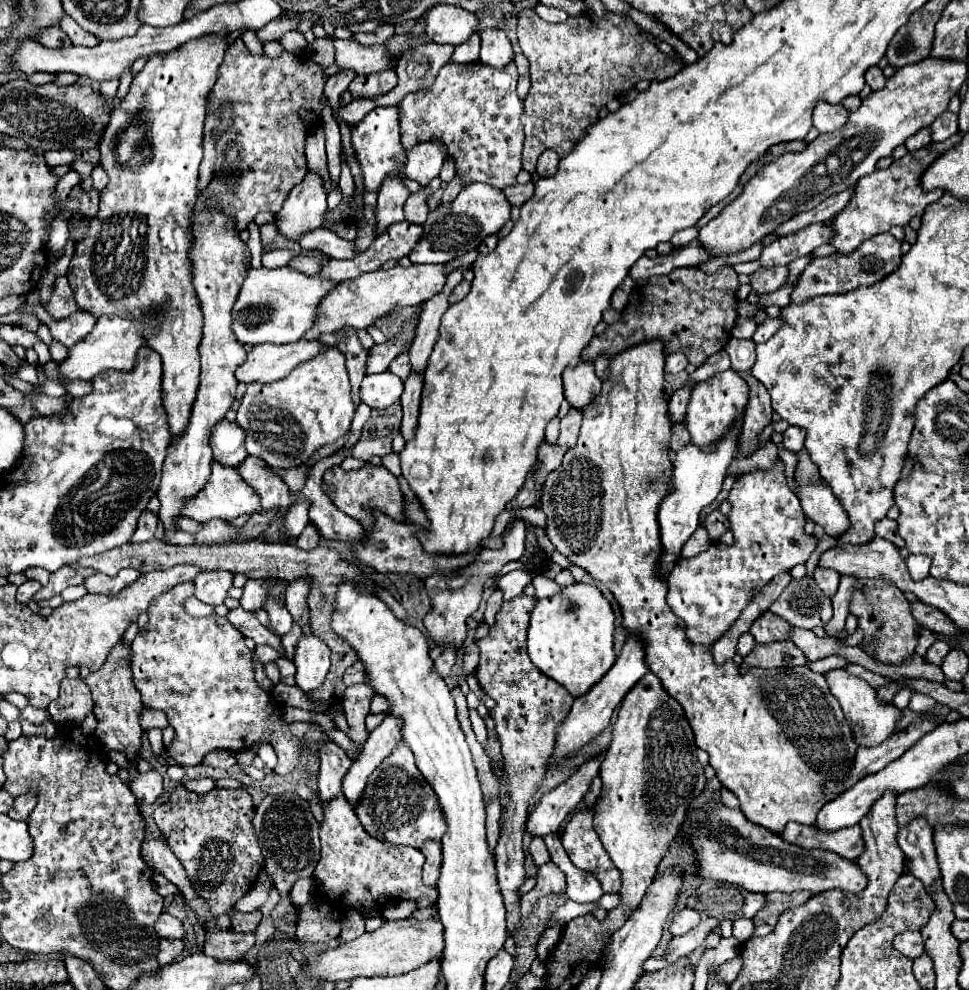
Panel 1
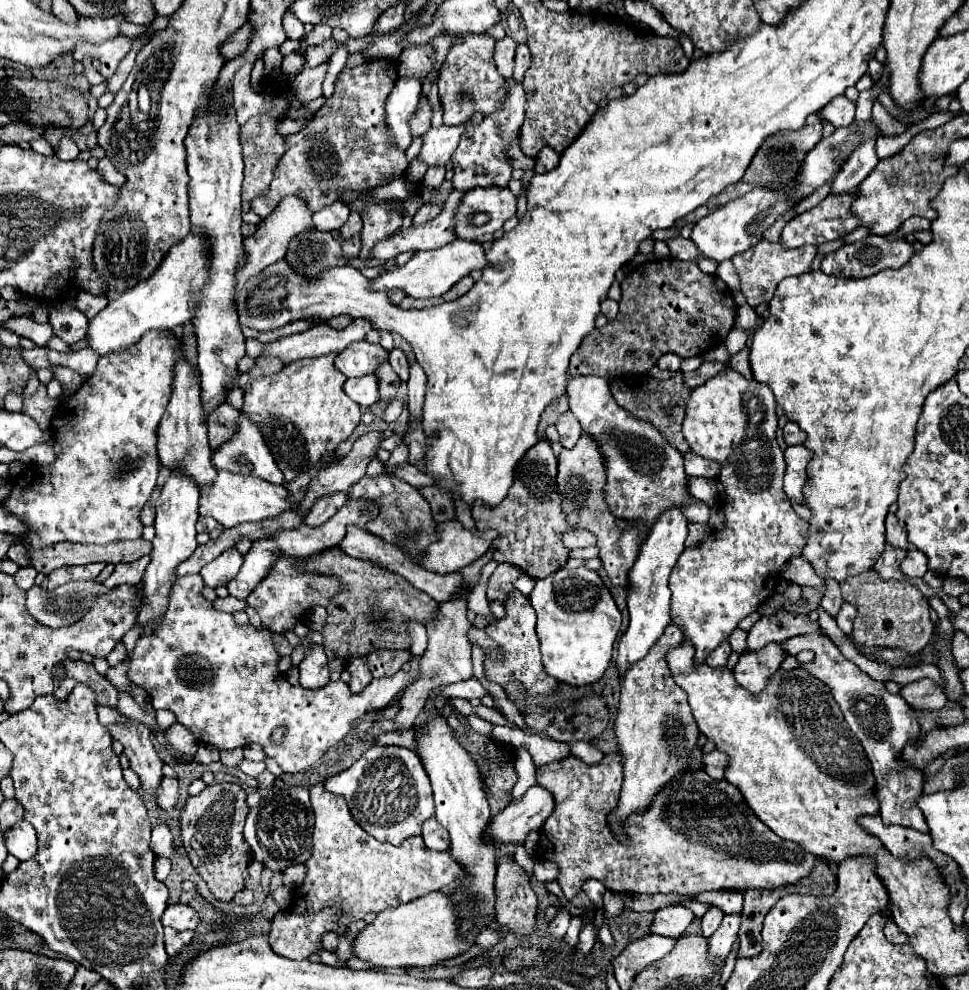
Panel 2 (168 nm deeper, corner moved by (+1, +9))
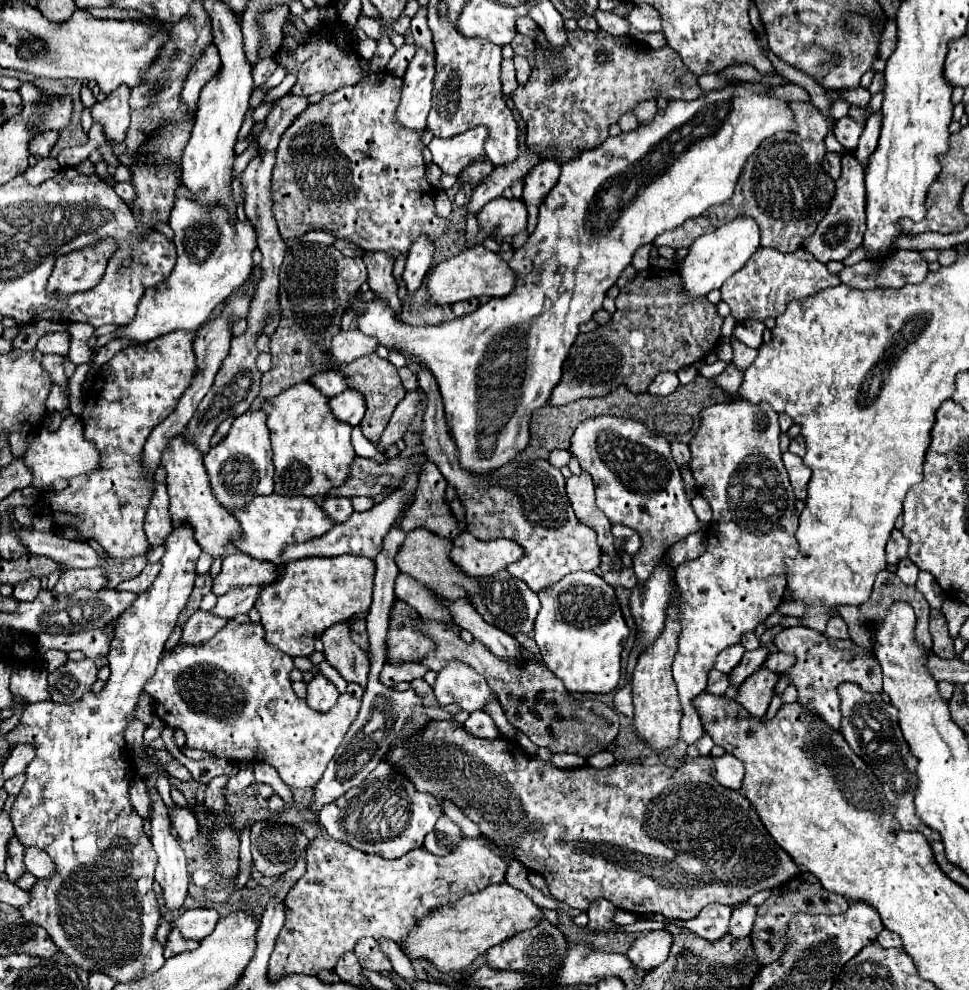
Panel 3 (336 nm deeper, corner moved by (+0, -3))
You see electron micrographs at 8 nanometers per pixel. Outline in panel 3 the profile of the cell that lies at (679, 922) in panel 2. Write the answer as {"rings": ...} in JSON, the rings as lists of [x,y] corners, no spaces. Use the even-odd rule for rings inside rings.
{"rings":[[[660,928],[660,930],[652,930],[652,932],[640,936],[632,944],[632,948],[628,950],[626,956],[640,970],[652,970],[668,958],[670,946],[672,946],[672,934],[666,928]]]}

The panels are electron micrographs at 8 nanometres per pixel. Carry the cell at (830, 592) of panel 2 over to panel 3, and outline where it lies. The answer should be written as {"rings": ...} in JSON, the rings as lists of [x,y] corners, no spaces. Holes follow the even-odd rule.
{"rings":[[[832,616],[828,620],[828,626],[824,630],[824,636],[828,638],[838,638],[838,640],[846,640],[848,638],[848,626],[840,616]]]}

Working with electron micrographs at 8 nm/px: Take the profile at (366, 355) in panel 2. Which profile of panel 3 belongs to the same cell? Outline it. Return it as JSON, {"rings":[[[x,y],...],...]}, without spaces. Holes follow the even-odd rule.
{"rings":[[[326,370],[326,372],[318,372],[318,374],[314,374],[312,378],[310,378],[310,382],[312,384],[316,384],[316,388],[318,390],[322,390],[326,396],[338,396],[338,394],[342,394],[344,390],[348,390],[350,388],[350,380],[348,380],[348,376],[344,374],[344,372],[340,372],[340,370],[336,370],[336,372],[332,372],[332,370]]]}

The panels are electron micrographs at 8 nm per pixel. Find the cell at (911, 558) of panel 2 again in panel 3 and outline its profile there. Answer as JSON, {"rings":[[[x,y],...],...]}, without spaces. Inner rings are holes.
{"rings":[[[900,560],[898,562],[898,578],[904,582],[904,584],[908,584],[908,586],[914,586],[916,584],[916,576],[918,576],[918,566],[914,566],[912,564],[912,560]]]}

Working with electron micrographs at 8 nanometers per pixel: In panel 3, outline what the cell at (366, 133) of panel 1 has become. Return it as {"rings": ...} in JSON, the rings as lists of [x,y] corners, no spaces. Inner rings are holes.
{"rings":[[[418,46],[414,60],[408,64],[404,74],[404,86],[396,120],[414,132],[426,128],[426,116],[432,106],[432,80],[434,80],[434,58]]]}

